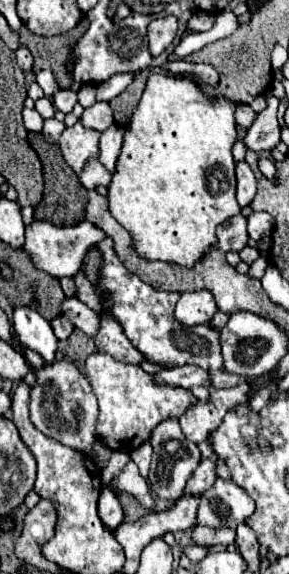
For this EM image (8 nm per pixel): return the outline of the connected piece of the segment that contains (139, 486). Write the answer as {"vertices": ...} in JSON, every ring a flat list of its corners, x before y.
{"vertices":[[129,461,121,469,121,473,113,479,113,485,115,485,115,489,133,495,143,509,147,509,147,511,155,511,157,509,157,505,155,505,155,501,153,501,153,497,149,493,149,485,139,475,139,469,137,469,137,465,133,461]]}

